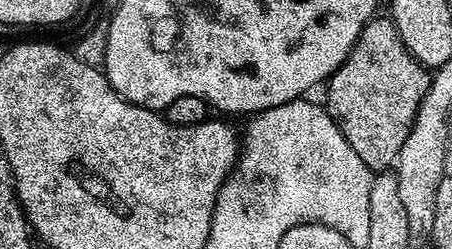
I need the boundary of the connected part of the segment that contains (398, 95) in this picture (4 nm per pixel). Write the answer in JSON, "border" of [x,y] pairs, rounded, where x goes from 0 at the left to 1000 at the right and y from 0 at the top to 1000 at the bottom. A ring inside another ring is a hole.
{"border":[[[823,68],[790,145],[768,245],[748,265],[721,333],[719,438],[772,562],[781,610],[823,691],[876,663],[887,578],[905,546],[923,434],[954,333],[947,269],[934,265],[896,193],[863,68]]]}

